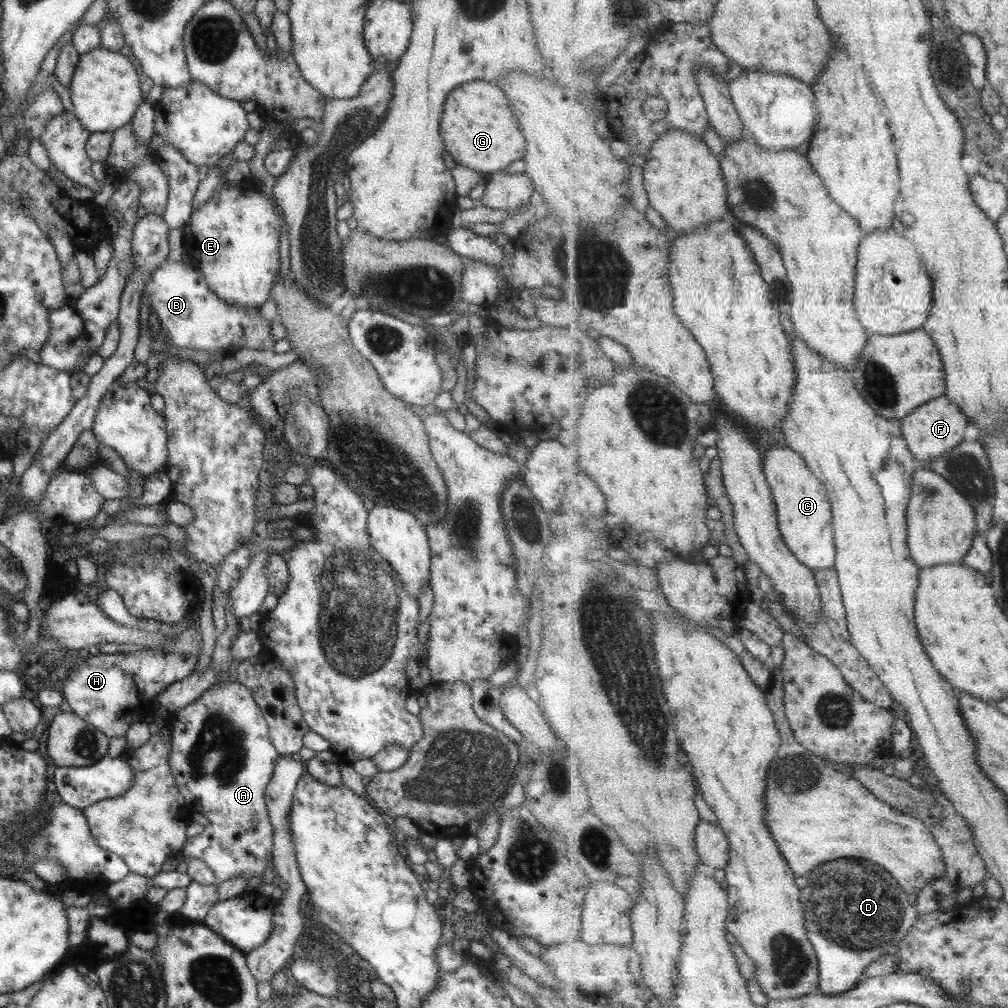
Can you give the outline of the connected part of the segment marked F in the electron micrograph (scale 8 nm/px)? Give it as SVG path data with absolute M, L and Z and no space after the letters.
M945 394L913 409L907 417L902 418L901 422L908 447L916 455L921 467L928 468L934 460L953 450L965 440L965 428L969 425L969 418L961 407Z

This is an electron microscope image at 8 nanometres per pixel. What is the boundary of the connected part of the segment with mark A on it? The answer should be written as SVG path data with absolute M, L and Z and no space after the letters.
M237 682L228 683L225 686L209 687L205 690L199 698L196 698L193 702L187 704L174 711L171 719L172 729L170 730L172 739L170 740L170 751L168 754L168 766L170 774L175 782L177 791L180 796L185 800L185 805L191 814L197 813L209 820L209 826L204 826L203 832L197 834L192 838L186 838L185 845L181 848L179 858L196 858L205 863L205 866L214 874L217 883L224 880L243 875L246 879L252 876L261 875L267 866L267 861L271 862L271 852L273 852L273 829L269 824L269 818L267 817L267 807L265 807L264 792L266 790L269 780L273 775L273 769L275 764L281 755L273 748L271 741L268 739L268 726L263 718L260 708L255 704L255 701L251 698L251 693L241 684Z

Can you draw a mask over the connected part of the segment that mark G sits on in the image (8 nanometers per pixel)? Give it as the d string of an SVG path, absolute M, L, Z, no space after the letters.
M479 80L457 85L455 90L449 92L443 104L439 136L443 140L445 152L449 152L455 162L459 158L459 166L467 166L486 176L501 171L509 162L519 160L525 154L521 130L513 120L501 90Z

